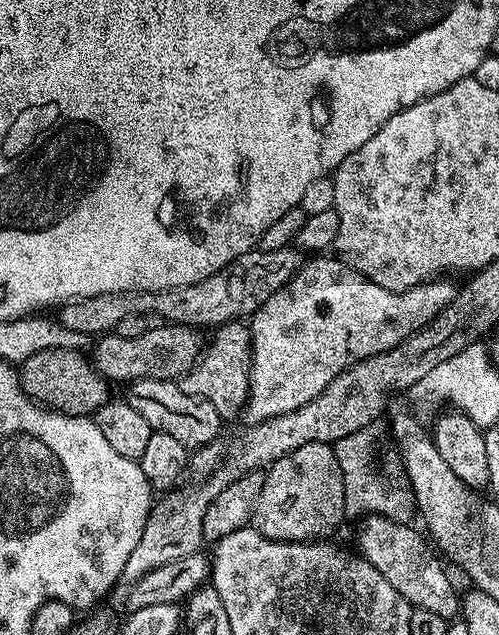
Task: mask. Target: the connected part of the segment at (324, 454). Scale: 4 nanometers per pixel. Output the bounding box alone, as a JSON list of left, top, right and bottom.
[252,443,346,543]

